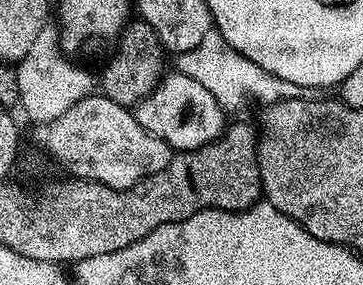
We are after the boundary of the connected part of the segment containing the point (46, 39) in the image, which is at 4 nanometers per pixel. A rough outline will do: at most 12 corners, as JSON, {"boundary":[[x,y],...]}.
{"boundary":[[43,32],[17,62],[20,109],[41,123],[91,96],[96,77]]}

